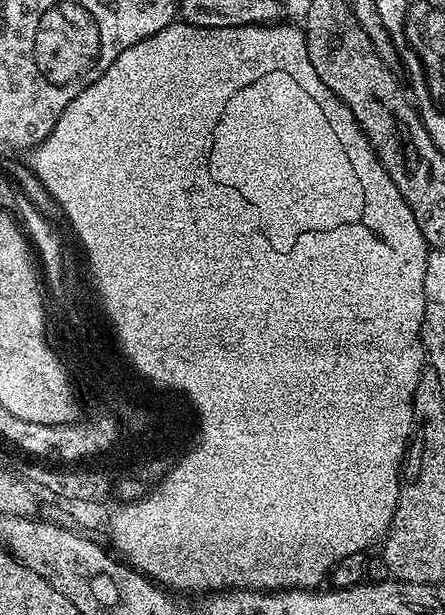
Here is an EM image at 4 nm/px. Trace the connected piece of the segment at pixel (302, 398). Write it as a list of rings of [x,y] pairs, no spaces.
[[[181,21],[169,23],[160,33],[152,33],[152,37],[144,37],[144,41],[136,41],[132,49],[124,49],[112,65],[88,89],[84,89],[60,113],[52,133],[39,147],[29,152],[28,166],[36,177],[47,187],[48,193],[59,203],[65,215],[65,222],[78,234],[82,247],[86,250],[85,261],[93,272],[98,272],[97,288],[101,295],[99,304],[110,307],[114,315],[114,323],[120,325],[123,341],[128,341],[130,355],[136,356],[136,362],[144,365],[144,370],[154,375],[154,379],[176,381],[176,386],[192,389],[194,403],[202,406],[202,411],[196,417],[197,426],[202,426],[198,435],[198,447],[194,447],[186,456],[177,462],[157,483],[133,502],[123,502],[113,508],[108,519],[110,539],[114,542],[113,550],[129,565],[142,572],[147,579],[171,592],[206,591],[217,593],[227,589],[249,589],[252,591],[292,591],[295,589],[314,589],[318,583],[329,576],[330,570],[344,557],[352,557],[352,553],[369,552],[374,542],[385,536],[390,528],[392,517],[396,513],[398,500],[398,485],[402,473],[402,464],[406,457],[408,440],[414,430],[414,394],[420,381],[422,368],[427,366],[428,356],[422,345],[422,322],[424,321],[424,269],[426,268],[426,252],[428,250],[424,237],[420,233],[420,225],[416,225],[416,217],[412,217],[412,209],[408,209],[408,201],[400,197],[400,189],[392,185],[392,177],[380,165],[368,137],[360,129],[356,117],[344,105],[344,101],[316,77],[316,69],[312,69],[312,61],[308,61],[306,48],[306,33],[301,26],[289,27],[286,21],[271,23],[265,27],[244,25],[236,29],[204,29],[196,25],[188,25]]]

